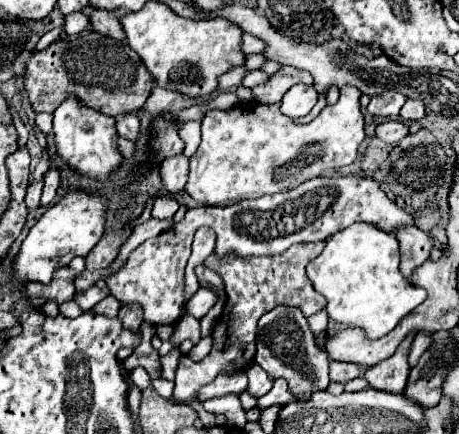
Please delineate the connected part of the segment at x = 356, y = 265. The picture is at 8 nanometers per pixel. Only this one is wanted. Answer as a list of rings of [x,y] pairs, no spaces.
[[[356,222],[326,240],[322,254],[306,266],[306,274],[312,286],[326,298],[326,312],[332,320],[358,326],[368,338],[376,340],[394,330],[404,316],[426,300],[422,288],[404,280],[398,264],[398,240],[372,224]]]

